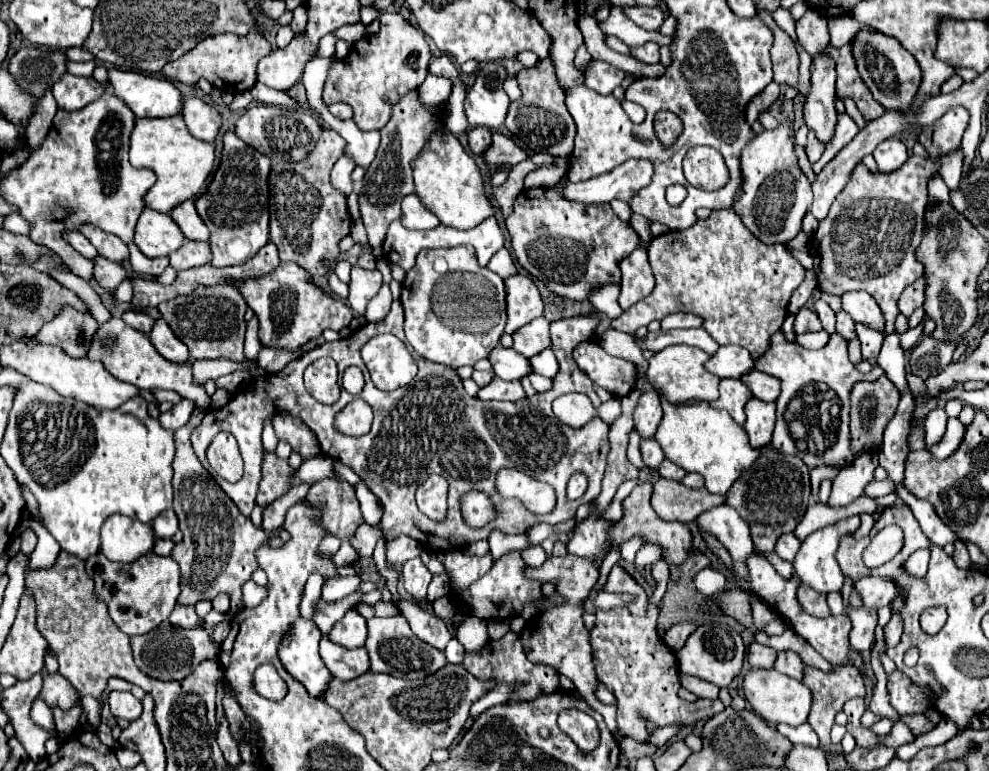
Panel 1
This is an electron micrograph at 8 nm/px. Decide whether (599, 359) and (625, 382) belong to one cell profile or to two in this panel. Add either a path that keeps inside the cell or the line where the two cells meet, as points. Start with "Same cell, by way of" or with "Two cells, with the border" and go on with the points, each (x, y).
Same cell, by way of (612, 370)

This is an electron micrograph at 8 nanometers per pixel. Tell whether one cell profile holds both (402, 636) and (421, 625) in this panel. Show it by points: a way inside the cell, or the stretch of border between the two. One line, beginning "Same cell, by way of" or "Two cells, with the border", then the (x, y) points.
Two cells, with the border (400, 615), (407, 619), (413, 634), (417, 638), (444, 651)

